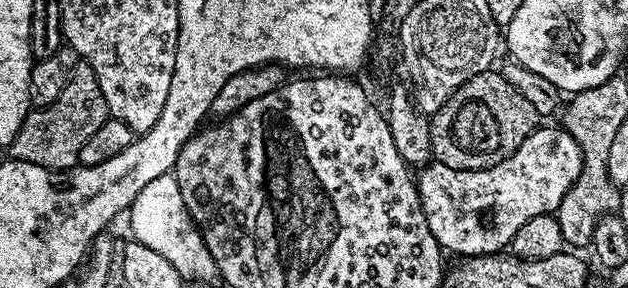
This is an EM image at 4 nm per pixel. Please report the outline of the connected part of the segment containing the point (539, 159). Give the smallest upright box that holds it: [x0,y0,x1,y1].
[417,125,582,257]

